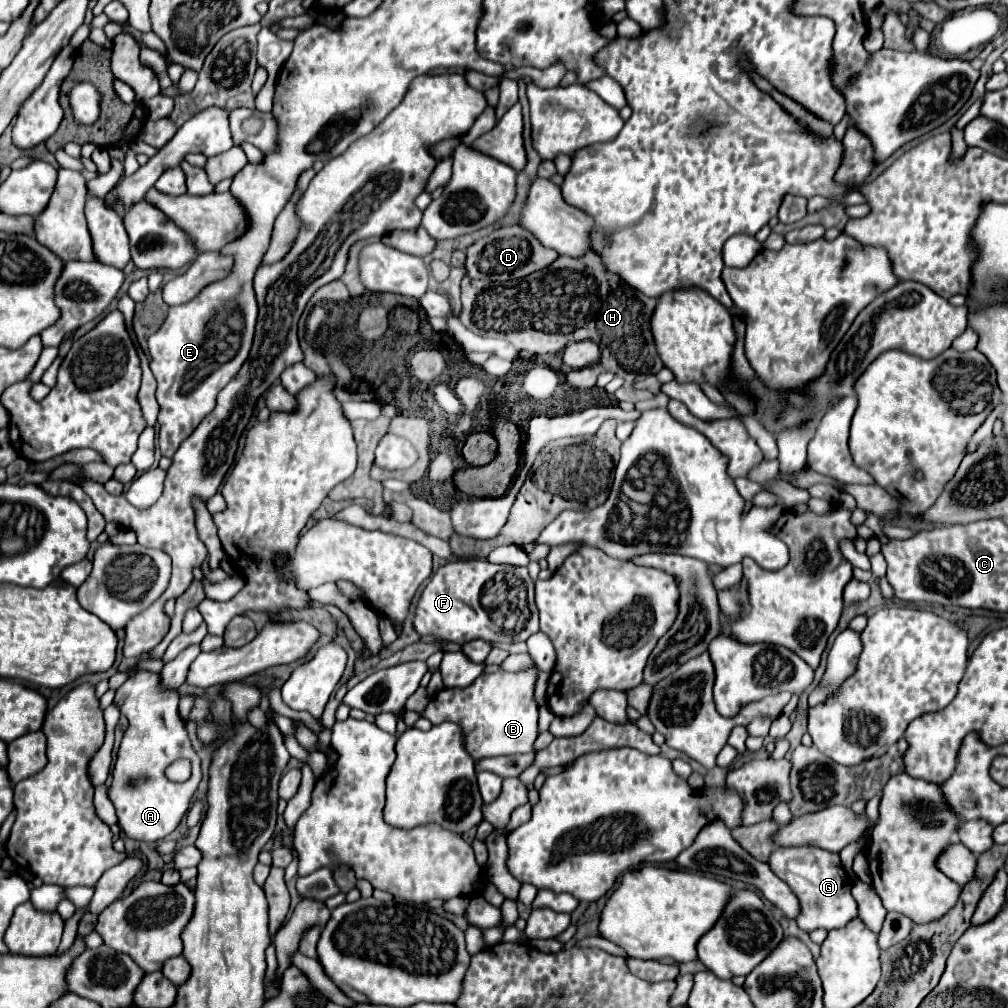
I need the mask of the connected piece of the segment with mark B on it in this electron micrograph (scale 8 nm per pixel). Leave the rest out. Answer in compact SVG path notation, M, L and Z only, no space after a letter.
M538 668L482 674L468 688L440 690L428 704L424 716L432 724L456 722L466 736L466 750L472 754L474 762L492 756L534 752L538 738L538 704L534 702L536 678Z

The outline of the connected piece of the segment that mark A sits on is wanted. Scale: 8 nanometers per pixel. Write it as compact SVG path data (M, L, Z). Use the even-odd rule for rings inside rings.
M136 672L116 690L116 704L130 726L118 750L108 798L116 808L118 826L128 838L138 842L158 842L172 834L188 812L202 778L200 758L190 744L186 724L178 712L178 696L178 692L162 692L162 684L158 684L158 674L154 672ZM178 758L192 762L192 776L182 784L174 784L164 776L166 766Z

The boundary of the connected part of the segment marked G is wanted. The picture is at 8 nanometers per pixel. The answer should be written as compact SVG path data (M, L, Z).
M792 846L792 848L776 848L768 860L774 874L784 880L800 902L800 914L796 924L804 932L812 932L818 928L834 930L848 924L854 916L858 916L854 898L850 888L854 880L842 868L840 856L816 846Z

